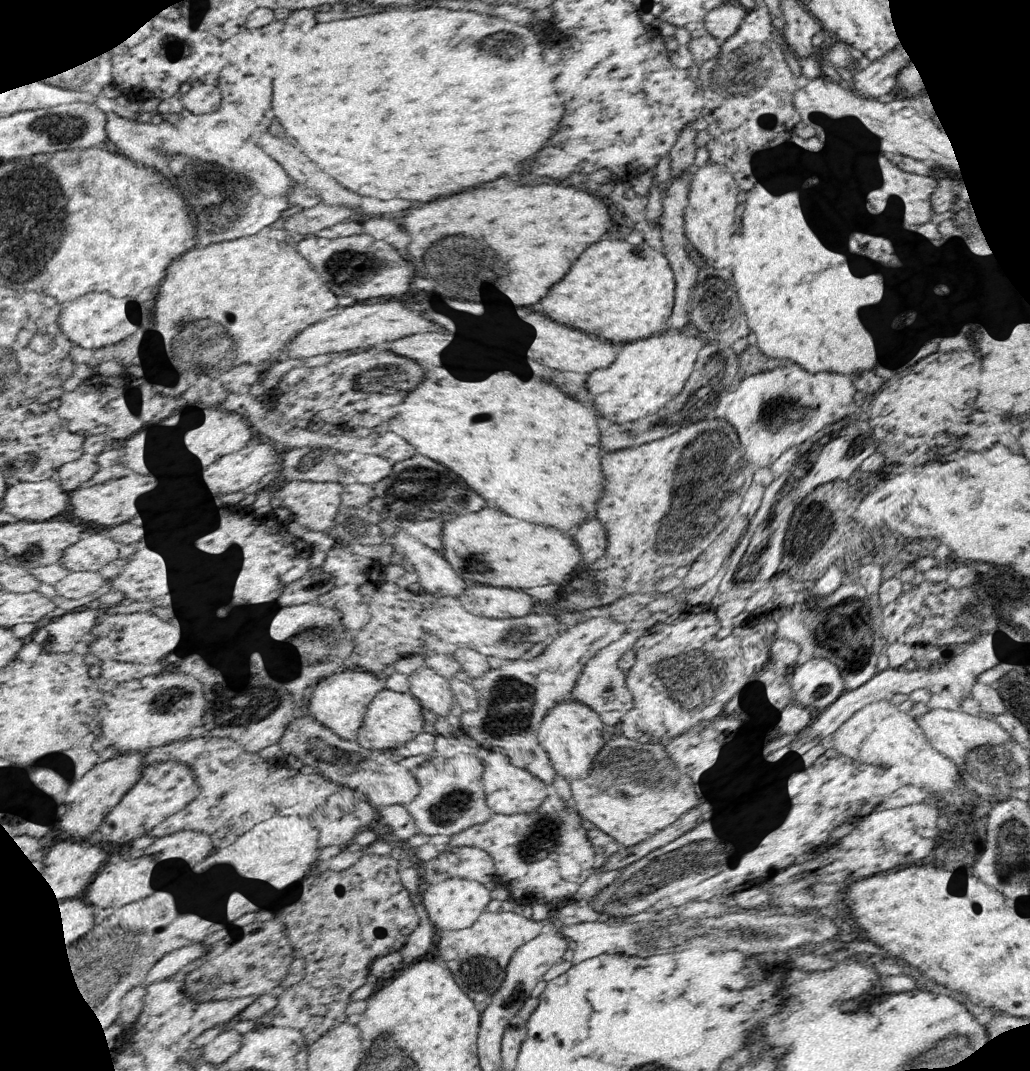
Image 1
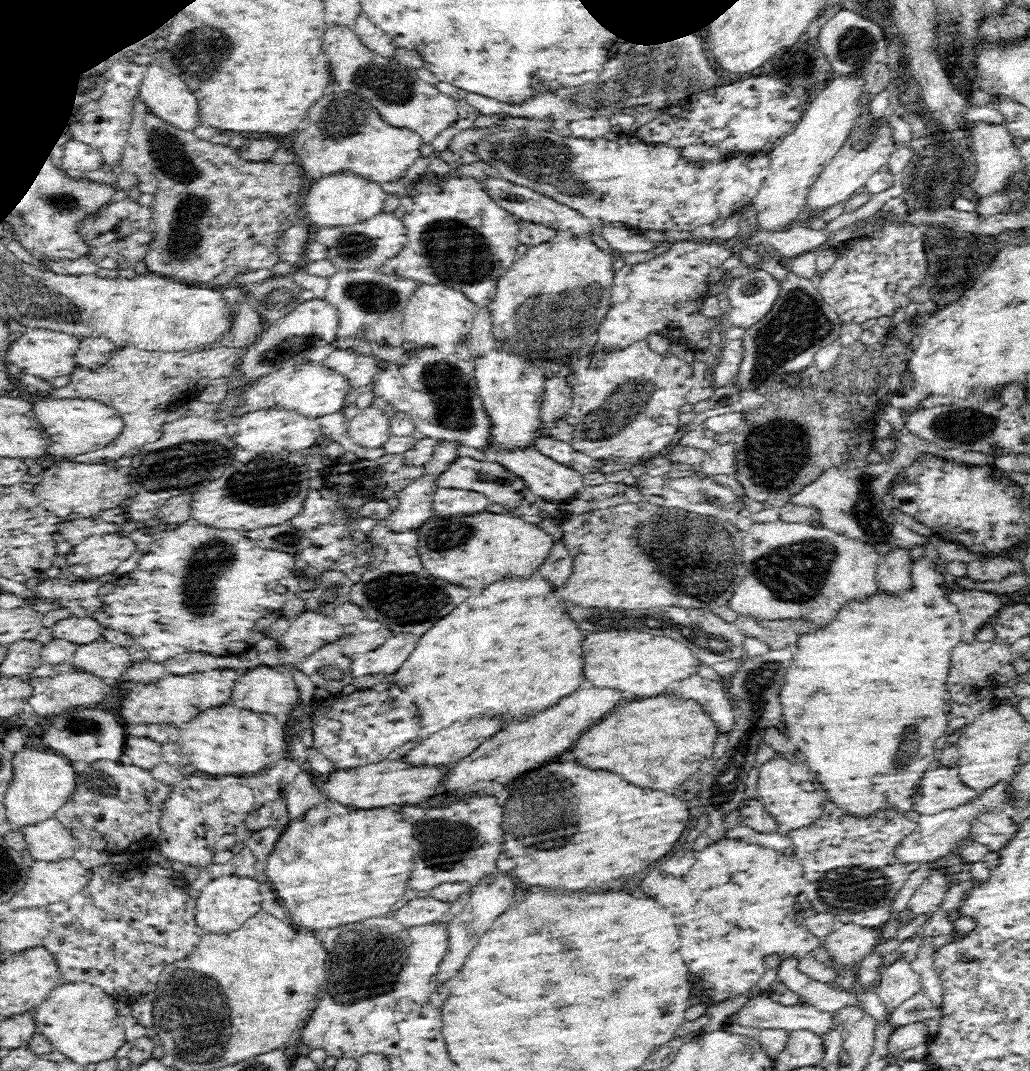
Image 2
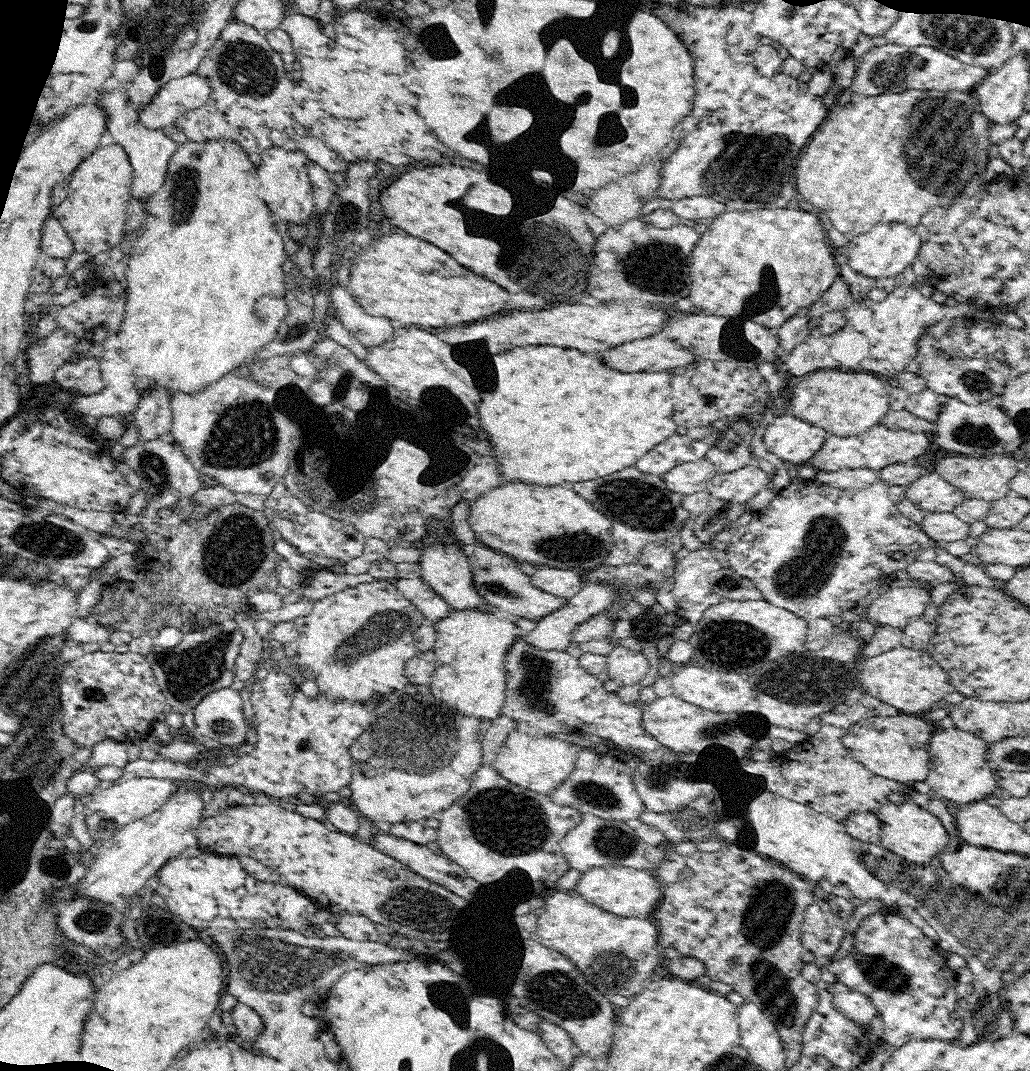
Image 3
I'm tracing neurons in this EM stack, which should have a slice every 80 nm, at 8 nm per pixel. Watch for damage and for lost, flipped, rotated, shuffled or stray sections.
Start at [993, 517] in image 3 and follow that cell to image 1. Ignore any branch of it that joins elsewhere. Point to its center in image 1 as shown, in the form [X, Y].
[16, 579]

